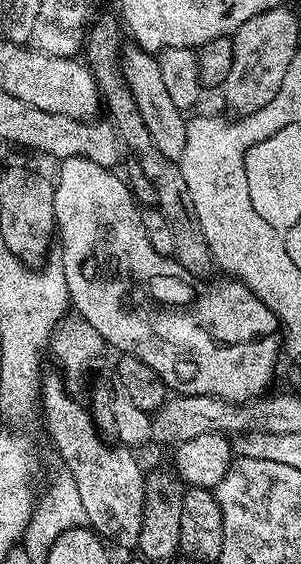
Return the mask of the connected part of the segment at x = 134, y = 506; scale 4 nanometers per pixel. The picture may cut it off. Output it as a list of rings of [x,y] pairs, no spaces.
[[[46,372],[41,379],[39,407],[45,411],[45,429],[65,464],[64,472],[79,487],[87,525],[98,537],[117,545],[136,546],[143,527],[146,470],[141,470],[132,448],[115,445],[97,432],[92,412],[73,401],[65,381],[57,373]]]

